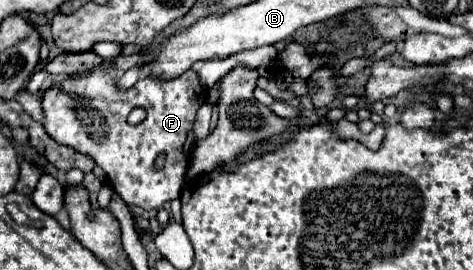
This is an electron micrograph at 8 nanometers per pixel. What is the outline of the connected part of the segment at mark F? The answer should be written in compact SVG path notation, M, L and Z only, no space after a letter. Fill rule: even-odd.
M104 63L84 73L82 79L64 81L64 89L48 89L42 99L44 127L54 141L90 155L106 171L110 186L124 203L146 211L160 209L164 203L178 199L182 191L190 161L192 123L196 111L206 101L206 89L198 83L192 69L172 81L158 81L154 77L140 79L128 91L118 91L110 73L110 63ZM138 105L146 109L148 117L144 123L132 127L126 117ZM160 153L166 155L166 161L162 169L156 169Z

